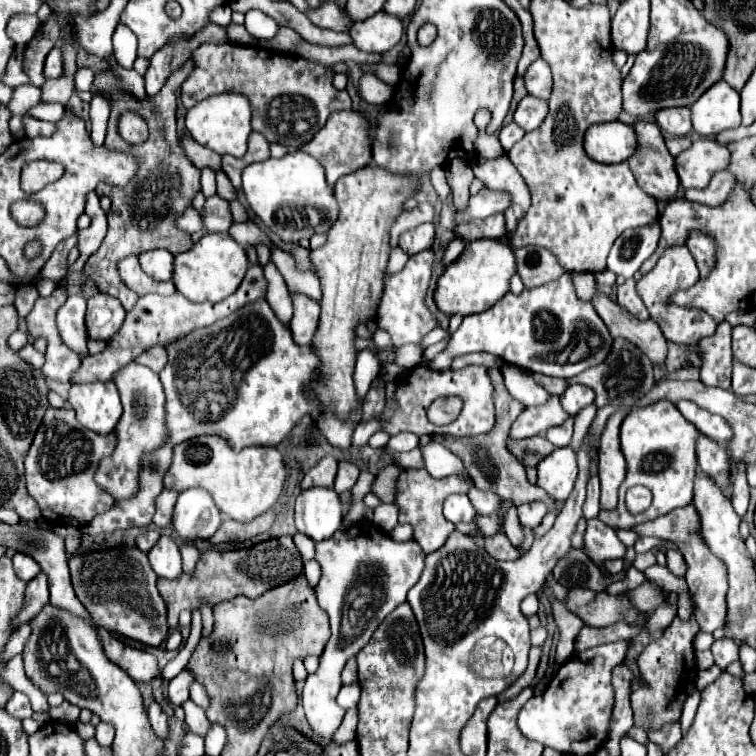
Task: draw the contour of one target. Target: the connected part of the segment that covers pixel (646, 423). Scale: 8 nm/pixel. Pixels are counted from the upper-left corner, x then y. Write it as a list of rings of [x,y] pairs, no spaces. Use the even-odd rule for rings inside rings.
[[[658,401],[650,407],[630,411],[630,415],[626,415],[620,427],[620,445],[622,445],[622,453],[628,463],[626,481],[620,487],[618,507],[614,511],[600,511],[598,519],[610,527],[630,529],[636,523],[652,521],[660,515],[670,513],[676,507],[686,507],[688,503],[692,503],[694,475],[698,471],[698,459],[696,459],[698,437],[700,437],[698,429],[690,421],[686,421],[684,415],[670,401]],[[634,485],[648,487],[654,497],[652,505],[638,515],[630,513],[624,503],[626,491]]]

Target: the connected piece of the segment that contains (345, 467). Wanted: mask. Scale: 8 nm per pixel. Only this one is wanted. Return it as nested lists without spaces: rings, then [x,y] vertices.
[[[342,459],[340,465],[338,465],[338,475],[336,475],[334,489],[338,489],[340,493],[352,489],[354,483],[356,483],[356,479],[358,479],[358,475],[360,475],[360,469],[358,469],[354,463]]]

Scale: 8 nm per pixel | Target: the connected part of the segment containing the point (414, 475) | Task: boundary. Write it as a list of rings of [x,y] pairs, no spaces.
[[[404,469],[402,479],[398,479],[398,499],[396,505],[400,507],[400,523],[410,523],[414,527],[414,539],[418,541],[418,545],[422,547],[422,551],[434,553],[438,551],[448,535],[454,531],[454,525],[448,525],[448,521],[442,515],[443,503],[452,493],[468,493],[470,483],[466,483],[466,479],[462,479],[462,475],[450,475],[446,479],[434,479],[428,471],[410,471]]]

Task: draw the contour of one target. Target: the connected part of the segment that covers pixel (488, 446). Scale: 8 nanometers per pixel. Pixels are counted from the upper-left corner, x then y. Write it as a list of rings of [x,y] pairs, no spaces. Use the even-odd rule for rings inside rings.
[[[488,369],[488,373],[492,377],[495,389],[496,425],[494,425],[494,429],[486,435],[478,435],[478,437],[470,437],[470,439],[450,439],[450,437],[434,437],[434,439],[440,441],[444,447],[448,447],[454,455],[458,455],[466,463],[466,471],[468,471],[470,479],[474,481],[474,485],[498,493],[504,501],[510,501],[514,507],[520,507],[534,499],[546,499],[546,503],[549,503],[549,511],[552,511],[555,507],[554,500],[546,495],[540,487],[534,487],[528,483],[526,469],[522,469],[522,463],[518,463],[518,459],[514,459],[514,455],[510,455],[510,451],[506,449],[506,435],[510,431],[510,425],[524,411],[524,405],[518,399],[514,399],[508,393],[508,389],[504,387],[504,377],[502,377],[500,369]]]

